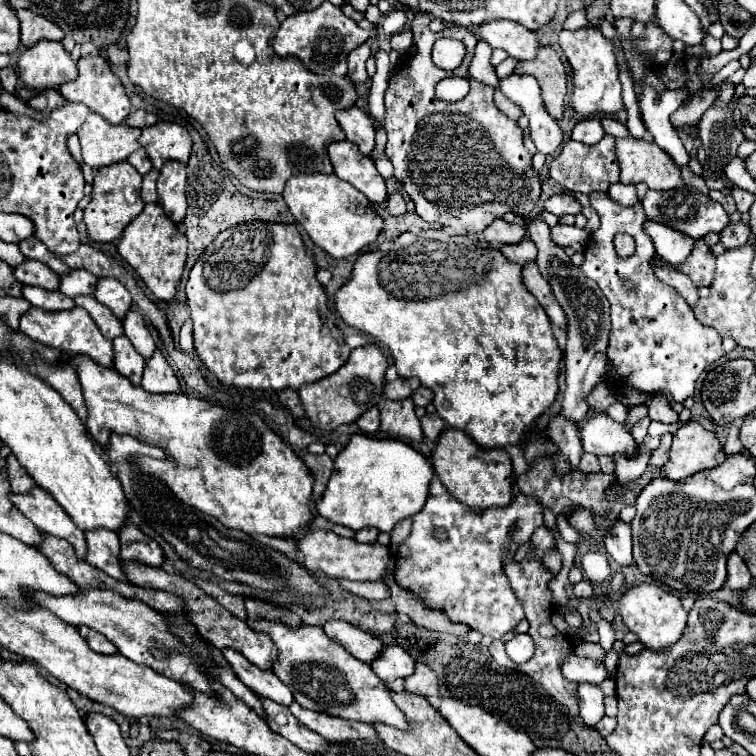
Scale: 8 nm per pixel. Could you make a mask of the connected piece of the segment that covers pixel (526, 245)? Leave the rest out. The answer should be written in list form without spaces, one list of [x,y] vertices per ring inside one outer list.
[[[524,238],[520,244],[502,244],[498,248],[510,262],[516,262],[516,264],[526,264],[536,258],[536,246],[528,238]]]

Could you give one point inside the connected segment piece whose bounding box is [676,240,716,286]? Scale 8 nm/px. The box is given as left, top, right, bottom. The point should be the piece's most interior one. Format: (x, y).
(699, 267)

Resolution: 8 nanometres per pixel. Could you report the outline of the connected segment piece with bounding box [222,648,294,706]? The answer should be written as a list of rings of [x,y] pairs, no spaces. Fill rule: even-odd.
[[[230,648],[222,650],[226,662],[232,666],[232,670],[236,672],[236,676],[252,690],[256,692],[260,698],[268,698],[268,700],[276,700],[278,704],[290,706],[292,700],[292,692],[288,692],[288,688],[280,682],[280,678],[274,672],[264,672],[260,668],[256,668],[254,664],[250,664],[240,652],[234,652]]]

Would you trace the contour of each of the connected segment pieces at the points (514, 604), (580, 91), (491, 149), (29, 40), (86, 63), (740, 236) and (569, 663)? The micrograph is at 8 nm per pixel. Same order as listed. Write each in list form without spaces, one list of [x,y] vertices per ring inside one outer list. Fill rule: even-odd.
[[[450,494],[442,496],[430,496],[426,506],[412,518],[412,532],[410,536],[400,544],[396,554],[396,582],[402,590],[408,590],[424,602],[426,608],[438,610],[446,614],[452,622],[468,624],[472,630],[478,630],[484,636],[492,636],[500,640],[504,634],[514,630],[518,622],[524,620],[522,604],[516,600],[510,582],[504,574],[504,558],[514,558],[518,548],[526,544],[534,532],[542,524],[542,508],[532,500],[532,496],[518,494],[510,506],[506,508],[490,508],[482,514],[468,512],[460,506]],[[436,526],[442,526],[448,530],[448,540],[438,542],[432,536],[432,530]]]
[[[584,26],[584,28],[574,30],[574,32],[562,30],[558,42],[560,42],[560,48],[564,50],[570,66],[572,66],[570,108],[584,118],[596,116],[596,114],[616,116],[618,112],[622,112],[624,110],[622,96],[620,96],[622,86],[618,80],[618,66],[616,66],[616,58],[614,58],[614,50],[612,50],[610,40],[606,40],[600,30]]]
[[[418,12],[412,20],[412,34],[416,44],[416,56],[400,64],[400,72],[390,80],[386,90],[386,114],[384,114],[384,128],[388,134],[386,156],[394,164],[394,178],[402,184],[404,192],[412,198],[416,212],[428,224],[450,226],[454,234],[476,234],[482,232],[492,220],[502,218],[508,212],[528,216],[540,196],[540,178],[532,170],[532,154],[526,150],[522,142],[522,130],[510,118],[506,118],[492,100],[494,88],[482,82],[476,82],[468,76],[468,62],[472,58],[472,50],[478,38],[458,26],[448,26],[440,34],[433,33],[428,28],[428,14]],[[437,36],[452,36],[464,42],[466,56],[456,70],[438,68],[432,60],[432,44]],[[450,76],[464,76],[470,80],[470,92],[460,102],[444,102],[438,100],[434,94],[434,86]]]
[[[16,10],[18,20],[20,20],[20,38],[26,48],[34,46],[40,40],[62,40],[64,32],[60,26],[52,24],[50,20],[30,12],[30,10]]]
[[[82,56],[78,60],[78,78],[74,82],[66,82],[60,86],[62,96],[68,102],[82,102],[86,104],[92,112],[100,114],[104,120],[108,120],[110,124],[120,124],[126,120],[126,116],[130,114],[130,100],[124,92],[122,82],[118,80],[118,76],[112,74],[110,70],[110,62],[104,56]]]
[[[742,222],[738,224],[728,224],[722,232],[720,232],[720,242],[724,244],[724,248],[740,248],[744,244],[748,244],[750,238],[750,228]]]
[[[570,654],[562,664],[564,678],[576,682],[576,684],[602,684],[608,678],[606,666],[600,660],[592,658],[580,658],[576,654]]]

